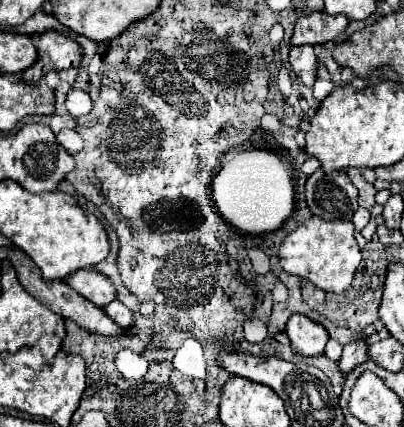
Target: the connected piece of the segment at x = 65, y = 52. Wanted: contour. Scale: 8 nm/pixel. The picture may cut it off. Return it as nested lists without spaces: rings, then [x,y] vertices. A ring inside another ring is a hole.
[[[55,30],[41,34],[41,42],[37,44],[37,50],[39,50],[37,62],[33,64],[33,68],[29,68],[21,74],[23,82],[37,84],[39,78],[43,78],[49,70],[77,68],[81,62],[79,44],[73,38],[63,36]]]

